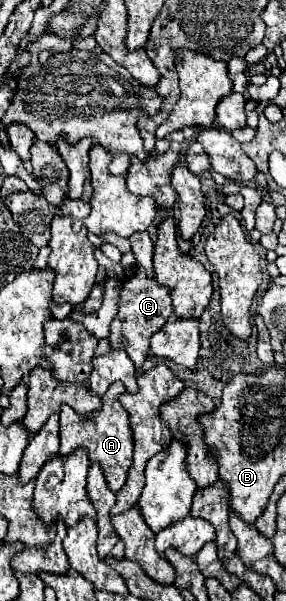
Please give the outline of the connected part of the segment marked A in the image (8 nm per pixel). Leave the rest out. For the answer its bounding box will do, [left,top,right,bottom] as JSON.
[60,383,132,493]

